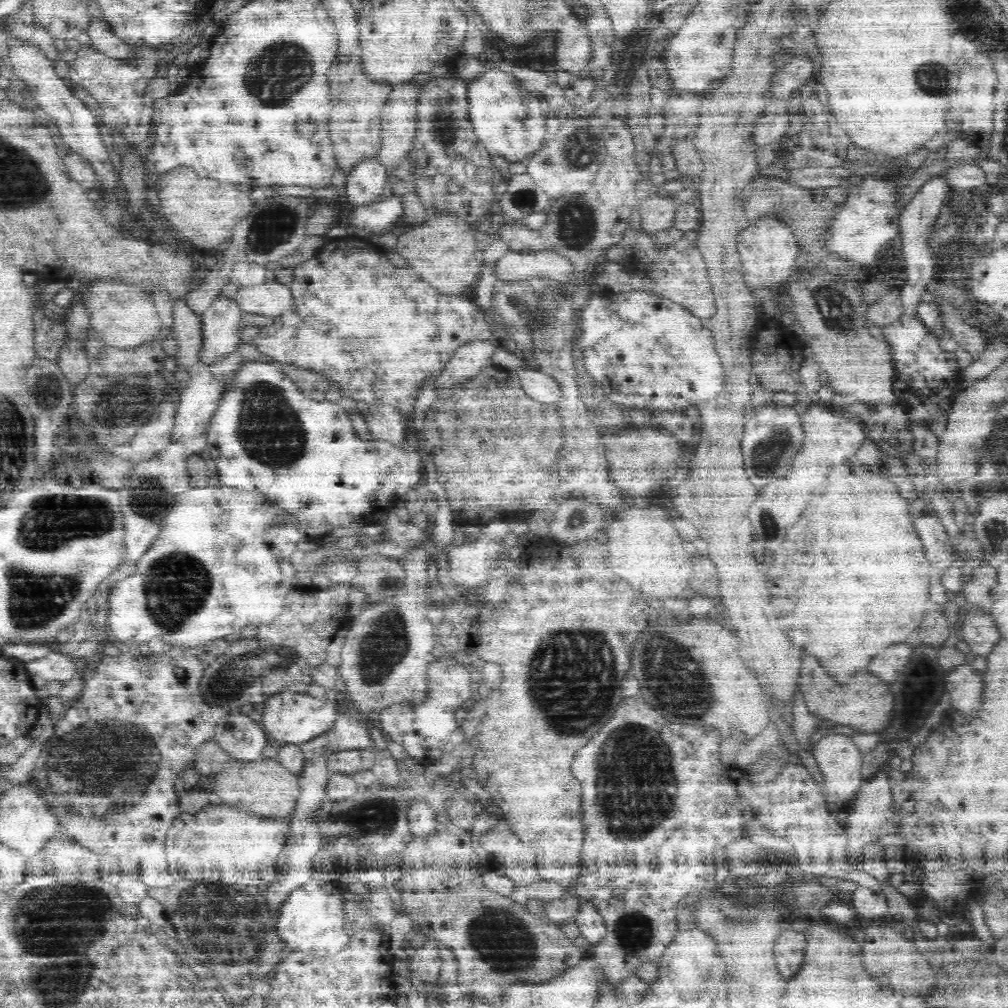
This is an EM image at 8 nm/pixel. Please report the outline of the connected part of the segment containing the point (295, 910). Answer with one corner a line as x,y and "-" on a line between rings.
308,882
300,886
286,900
286,906
282,906
280,922
277,922
280,936
292,950
304,950
310,954
332,954
340,950
348,942
348,935
342,928
342,904
347,897
345,890
338,890
328,882

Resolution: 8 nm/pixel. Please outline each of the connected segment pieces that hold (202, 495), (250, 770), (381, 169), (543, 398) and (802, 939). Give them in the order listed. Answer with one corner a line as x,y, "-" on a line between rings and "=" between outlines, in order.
202,486
202,488
190,488
186,494
180,494
180,498
175,499
174,508
166,513
163,520
162,530
157,536
157,539
150,545
150,548
138,560
138,576
134,578
136,582
128,582
128,580
118,581
114,594
110,598
110,618
107,622
110,625
112,634
117,638
117,644
123,646
131,652
135,652
138,647
143,644
152,642
165,643
166,647
188,647
196,648
203,645
208,645
210,642
224,639
234,632
240,632
244,626
250,624
268,624
270,620
274,620
282,610
284,610
284,602
286,602
286,594
288,590
288,580
284,578
282,570
278,568
278,560
276,556
272,556
270,548
266,546
266,542
262,540
262,532
266,526
270,524
278,524
284,522
284,516
276,516
272,506
268,506
260,496
256,494
248,494
236,488
226,488
226,486
=
263,755
252,761
226,761
221,770
214,774
213,790
222,798
222,804
228,804
240,812
256,816
286,816
295,806
301,793
299,778
290,772
277,758
=
377,158
362,161
347,176
345,188
347,198
355,208
382,200
383,197
380,196
389,190
385,166
=
523,368
517,371
518,379
528,396
540,400
544,404
554,404
560,400
560,383
543,371
=
784,930
780,934
776,944
776,960
778,960
780,974
784,978
792,978
794,974
800,972
806,956
806,946
808,946
808,938
804,932

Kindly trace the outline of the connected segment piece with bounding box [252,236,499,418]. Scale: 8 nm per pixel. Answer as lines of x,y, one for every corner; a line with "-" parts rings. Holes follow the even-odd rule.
356,238
330,239
315,257
296,264
294,269
293,281
289,284
294,295
291,309
278,315
272,324
260,328
259,337
252,343
279,365
294,364
320,372
356,400
390,404
401,418
402,414
412,416
421,383
443,371
456,347
470,338
499,337
496,327
475,303
459,296
438,294
428,282
416,276
412,267
392,266
386,255
380,255
368,242
-
326,324
330,330
322,332
320,326

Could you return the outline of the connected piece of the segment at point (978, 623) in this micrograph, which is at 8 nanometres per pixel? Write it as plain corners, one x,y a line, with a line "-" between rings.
980,609
976,612
969,611
970,614
966,616
966,620
962,620
960,628
962,632
958,632
962,638
962,647
966,648
968,644
969,652
976,654
976,656
988,656
990,650
998,644
1000,636
996,630
996,624
990,620
988,614

